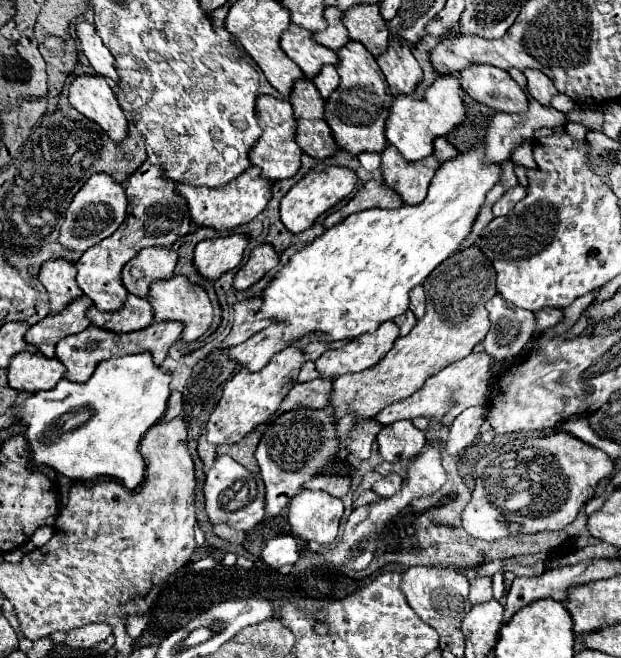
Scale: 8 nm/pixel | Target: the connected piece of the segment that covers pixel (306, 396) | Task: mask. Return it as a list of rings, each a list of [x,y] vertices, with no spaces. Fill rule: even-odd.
[[[316,378],[304,384],[296,384],[290,394],[286,396],[284,404],[280,406],[278,414],[292,410],[296,406],[308,406],[308,408],[326,408],[330,404],[332,396],[332,384],[334,380],[328,378]]]

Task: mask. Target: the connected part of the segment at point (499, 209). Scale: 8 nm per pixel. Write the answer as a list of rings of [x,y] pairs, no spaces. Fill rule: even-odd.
[[[518,184],[516,188],[512,188],[510,192],[506,192],[506,194],[494,204],[494,208],[492,208],[494,216],[506,216],[506,214],[514,208],[514,204],[516,204],[518,200],[522,200],[522,198],[526,198],[526,188]]]

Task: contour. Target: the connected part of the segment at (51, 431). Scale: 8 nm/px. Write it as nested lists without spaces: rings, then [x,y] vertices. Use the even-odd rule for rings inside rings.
[[[140,352],[100,362],[92,378],[84,384],[62,378],[52,390],[32,394],[22,406],[14,406],[16,416],[20,416],[26,424],[24,436],[30,446],[32,462],[46,464],[72,480],[90,480],[100,476],[118,478],[128,490],[134,490],[144,478],[144,460],[138,452],[138,444],[142,436],[164,416],[172,392],[170,382],[172,372],[156,366],[150,352]]]

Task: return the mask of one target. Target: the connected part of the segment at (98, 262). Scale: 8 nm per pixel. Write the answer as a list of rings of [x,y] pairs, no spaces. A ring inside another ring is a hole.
[[[144,162],[126,182],[128,196],[128,214],[120,228],[104,238],[96,248],[90,248],[76,262],[78,268],[78,286],[82,292],[92,298],[98,310],[114,312],[122,308],[128,292],[124,284],[120,284],[120,270],[126,262],[130,262],[142,248],[148,246],[164,246],[170,248],[178,238],[186,236],[192,230],[192,218],[188,212],[188,204],[182,196],[176,194],[176,182],[162,176],[162,168],[150,162]]]

